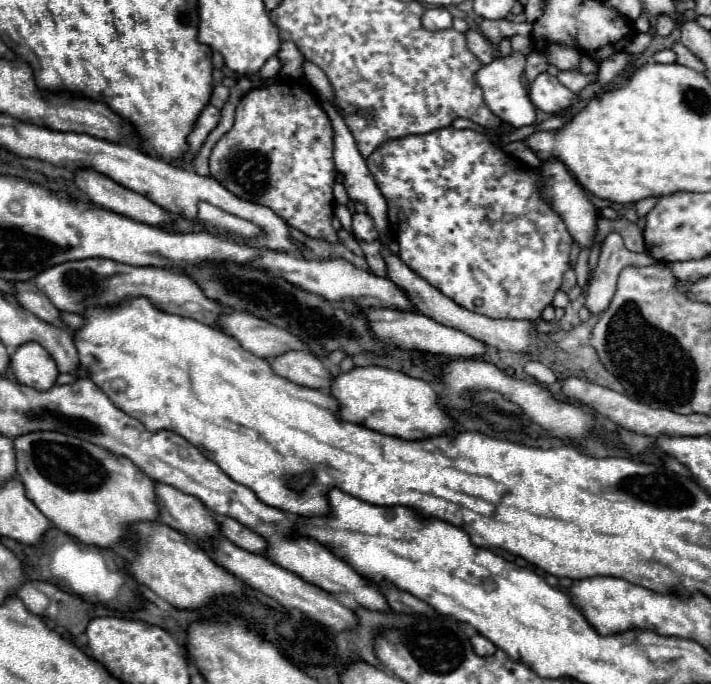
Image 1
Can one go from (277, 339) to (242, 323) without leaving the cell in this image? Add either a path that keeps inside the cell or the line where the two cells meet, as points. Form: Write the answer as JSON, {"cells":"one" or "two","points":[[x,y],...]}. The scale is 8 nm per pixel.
{"cells":"one","points":[[276,337],[253,335]]}

